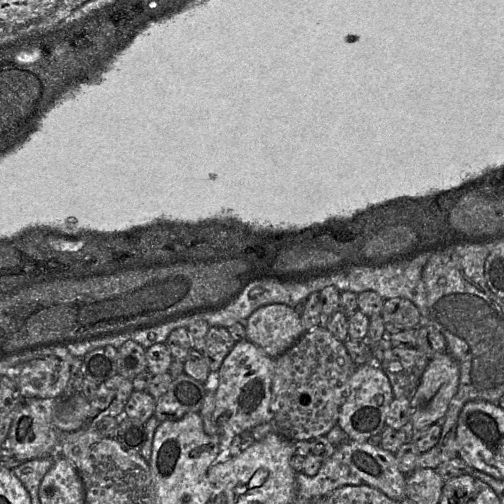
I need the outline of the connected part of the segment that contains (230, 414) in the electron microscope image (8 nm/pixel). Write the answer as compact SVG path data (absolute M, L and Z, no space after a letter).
M247 339L235 342L224 358L217 372L218 387L213 411L213 423L219 433L219 450L229 449L235 435L250 431L260 424L272 423L273 360Z

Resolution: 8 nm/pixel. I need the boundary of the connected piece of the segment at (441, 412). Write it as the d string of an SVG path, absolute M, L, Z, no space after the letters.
M448 352L429 361L410 400L409 418L413 431L442 421L458 391L459 379L458 362Z

